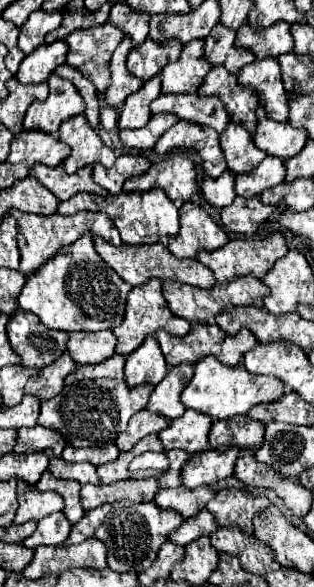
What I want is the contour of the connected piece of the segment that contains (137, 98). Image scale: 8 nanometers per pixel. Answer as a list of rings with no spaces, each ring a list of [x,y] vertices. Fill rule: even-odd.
[[[154,76],[146,80],[138,92],[130,94],[130,98],[126,98],[124,102],[124,110],[120,112],[118,128],[146,126],[146,122],[150,120],[150,102],[160,96],[160,86],[160,76]]]

